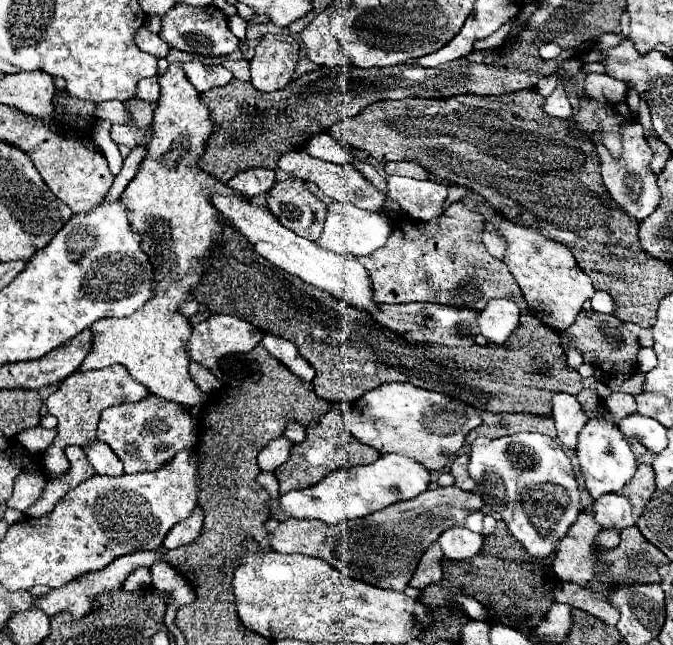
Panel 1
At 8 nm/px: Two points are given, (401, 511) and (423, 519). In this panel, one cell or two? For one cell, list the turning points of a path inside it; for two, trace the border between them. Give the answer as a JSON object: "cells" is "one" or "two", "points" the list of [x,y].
{"cells":"one","points":[[405,515],[419,522]]}

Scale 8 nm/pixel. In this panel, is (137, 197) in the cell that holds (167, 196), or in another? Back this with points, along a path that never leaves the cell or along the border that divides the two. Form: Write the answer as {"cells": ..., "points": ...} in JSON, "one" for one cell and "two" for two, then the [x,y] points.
{"cells":"one","points":[[152,201]]}

